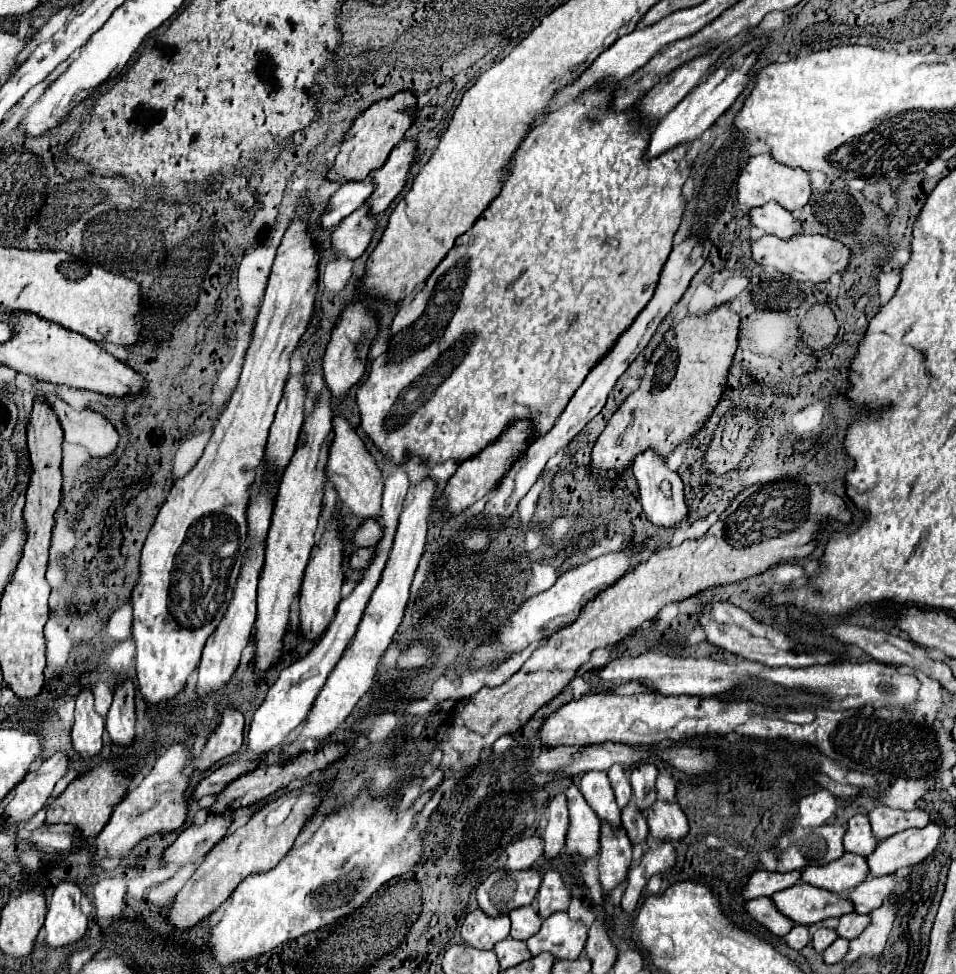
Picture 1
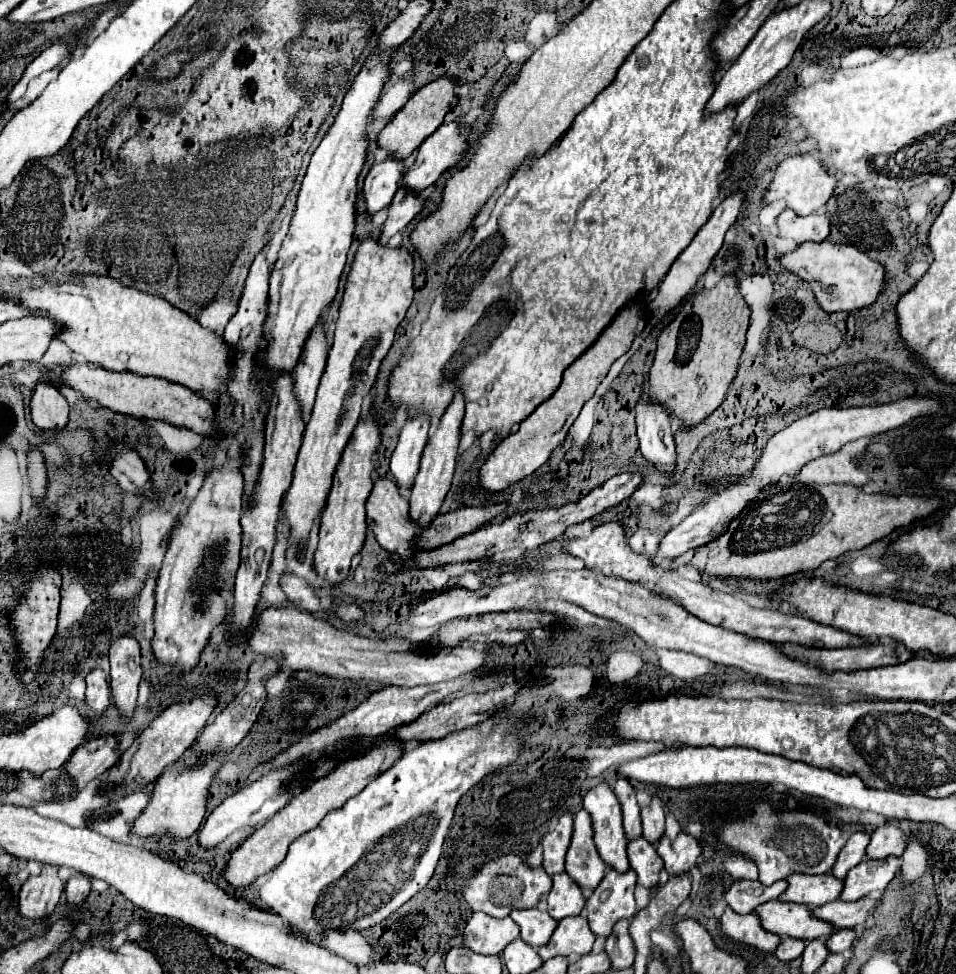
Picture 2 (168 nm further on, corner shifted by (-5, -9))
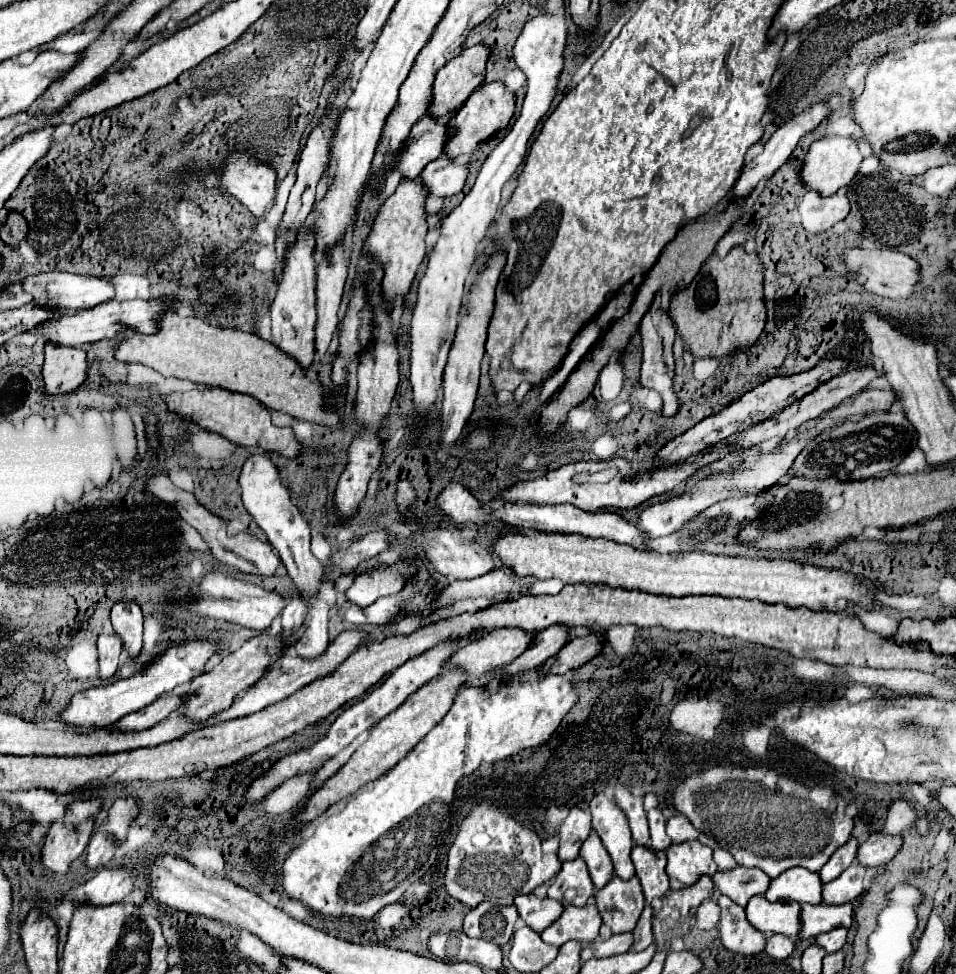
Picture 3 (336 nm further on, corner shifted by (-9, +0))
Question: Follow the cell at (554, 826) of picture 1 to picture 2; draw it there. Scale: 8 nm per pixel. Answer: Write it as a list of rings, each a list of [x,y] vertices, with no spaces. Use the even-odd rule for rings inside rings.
[[[572,814],[560,816],[556,828],[542,838],[544,848],[544,870],[554,876],[564,872],[564,856],[572,838]]]

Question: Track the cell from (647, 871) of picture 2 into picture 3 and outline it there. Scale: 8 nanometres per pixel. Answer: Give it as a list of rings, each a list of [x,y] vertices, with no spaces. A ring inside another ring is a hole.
[[[636,845],[632,851],[632,863],[636,867],[636,877],[644,889],[646,903],[652,903],[656,897],[664,897],[670,891],[666,867],[666,853],[652,851],[650,847]]]

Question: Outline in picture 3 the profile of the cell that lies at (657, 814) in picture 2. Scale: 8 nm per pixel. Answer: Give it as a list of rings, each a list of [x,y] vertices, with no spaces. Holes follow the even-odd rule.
[[[660,809],[648,811],[648,823],[650,823],[650,843],[654,851],[664,851],[670,847],[670,837],[666,835],[666,819]]]

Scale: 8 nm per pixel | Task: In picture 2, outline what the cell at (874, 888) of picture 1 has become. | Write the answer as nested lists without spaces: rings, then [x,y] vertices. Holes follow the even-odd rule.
[[[860,898],[856,902],[842,902],[842,900],[834,900],[828,902],[820,908],[812,908],[812,912],[822,918],[832,922],[836,928],[854,928],[858,924],[864,924],[864,920],[868,918],[868,914],[880,906],[880,898]]]

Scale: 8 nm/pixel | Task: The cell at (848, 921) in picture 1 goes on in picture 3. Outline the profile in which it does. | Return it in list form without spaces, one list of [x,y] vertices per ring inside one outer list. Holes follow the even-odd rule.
[[[838,927],[838,929],[834,929],[834,931],[828,931],[828,933],[822,933],[822,935],[816,937],[816,945],[824,947],[826,953],[834,953],[834,951],[838,951],[838,949],[844,947],[844,943],[846,943],[846,933],[848,933],[848,931],[842,929],[842,927]]]

